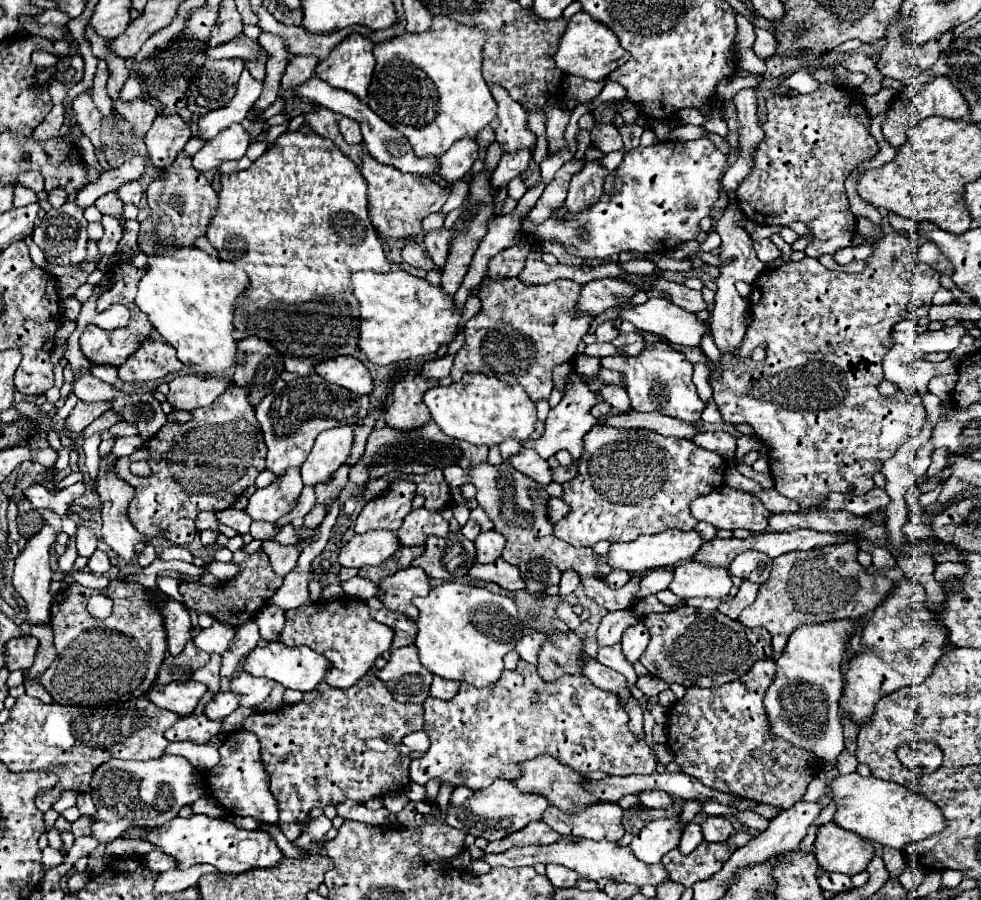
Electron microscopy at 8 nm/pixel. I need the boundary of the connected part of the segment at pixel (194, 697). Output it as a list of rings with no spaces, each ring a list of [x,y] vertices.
[[[196,680],[188,682],[170,682],[166,686],[154,686],[148,692],[148,698],[166,710],[172,710],[176,714],[192,714],[202,694],[208,690],[206,684],[200,684]]]

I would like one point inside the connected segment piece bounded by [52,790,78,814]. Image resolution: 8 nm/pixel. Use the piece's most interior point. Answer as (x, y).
(68, 798)

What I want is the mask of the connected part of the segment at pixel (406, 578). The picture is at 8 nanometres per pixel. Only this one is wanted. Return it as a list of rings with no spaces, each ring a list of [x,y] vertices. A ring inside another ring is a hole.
[[[414,566],[406,570],[398,570],[396,574],[384,578],[380,582],[378,598],[384,602],[386,608],[402,612],[410,618],[418,618],[418,608],[412,604],[414,596],[428,596],[430,592],[430,578],[424,570]]]

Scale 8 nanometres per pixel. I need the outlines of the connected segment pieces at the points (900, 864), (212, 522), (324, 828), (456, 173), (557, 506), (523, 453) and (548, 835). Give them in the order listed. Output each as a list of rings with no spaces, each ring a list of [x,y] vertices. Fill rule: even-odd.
[[[884,848],[882,860],[884,860],[884,864],[886,864],[890,876],[900,876],[900,874],[904,872],[904,868],[906,868],[906,856],[904,856],[904,852]]]
[[[200,512],[198,518],[196,518],[196,528],[198,530],[206,530],[206,528],[212,528],[212,530],[218,530],[218,518],[214,512]]]
[[[326,816],[314,818],[314,820],[310,822],[310,828],[300,836],[298,846],[300,846],[300,848],[308,848],[310,842],[314,842],[314,840],[322,840],[330,828],[332,828],[332,820],[330,820],[330,818],[326,818]]]
[[[462,138],[456,144],[452,144],[448,154],[442,154],[438,158],[438,162],[440,162],[438,176],[442,176],[450,184],[458,182],[470,172],[474,160],[478,160],[478,158],[480,158],[478,144],[472,138]]]
[[[550,498],[548,502],[548,514],[550,514],[550,520],[552,522],[558,522],[566,516],[566,510],[570,510],[566,506],[566,502],[562,502],[562,498]]]
[[[520,450],[516,456],[510,458],[510,464],[520,470],[522,474],[526,474],[528,478],[540,482],[540,484],[550,484],[552,482],[552,470],[550,464],[538,456],[538,452],[534,450]]]
[[[530,822],[518,834],[510,834],[502,838],[502,842],[488,842],[484,852],[504,852],[512,846],[526,846],[526,844],[552,844],[560,838],[558,832],[554,832],[546,822]]]

